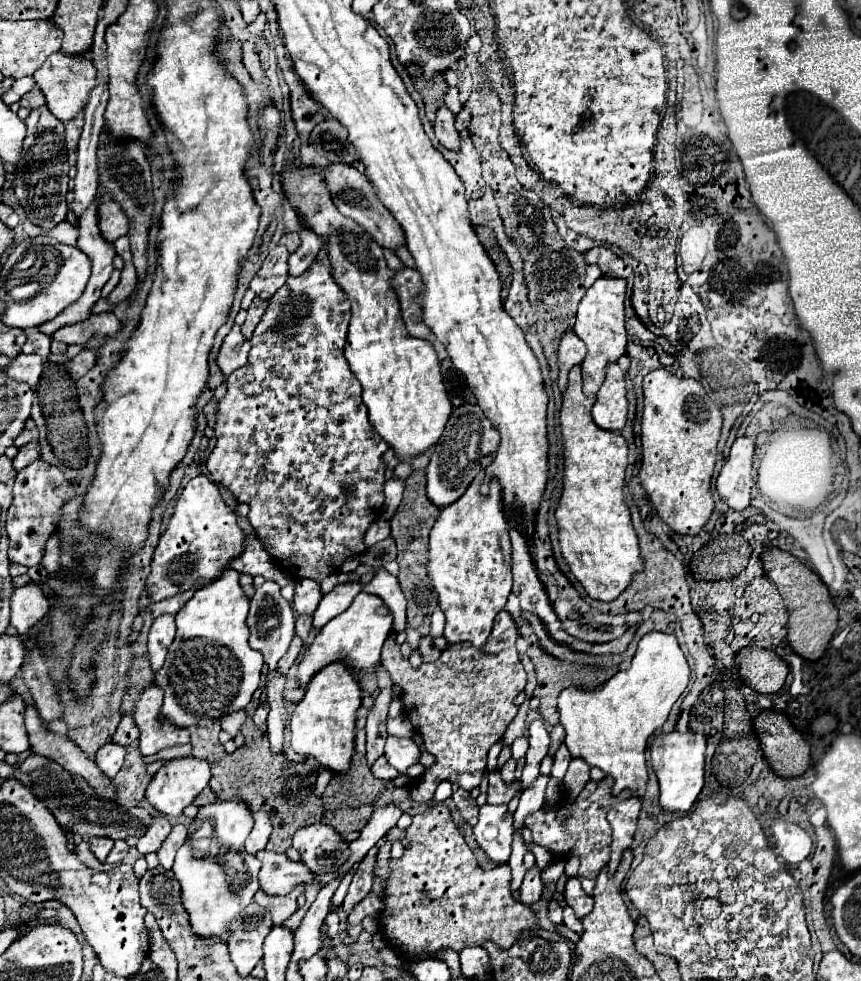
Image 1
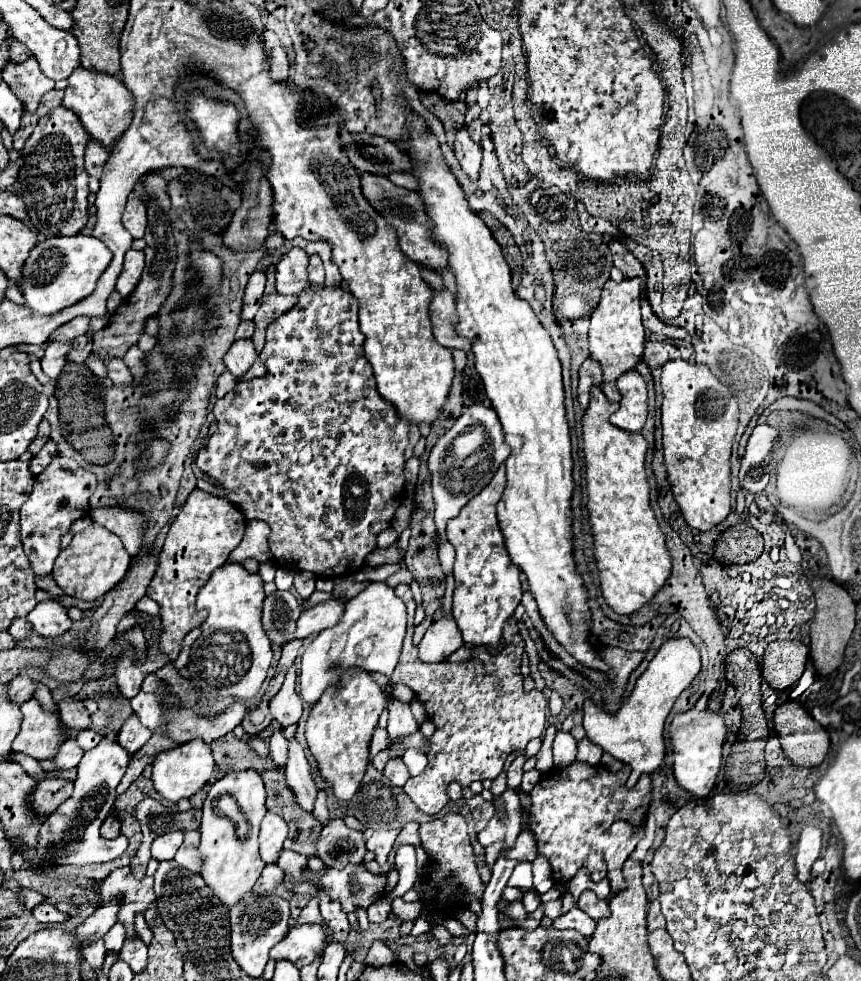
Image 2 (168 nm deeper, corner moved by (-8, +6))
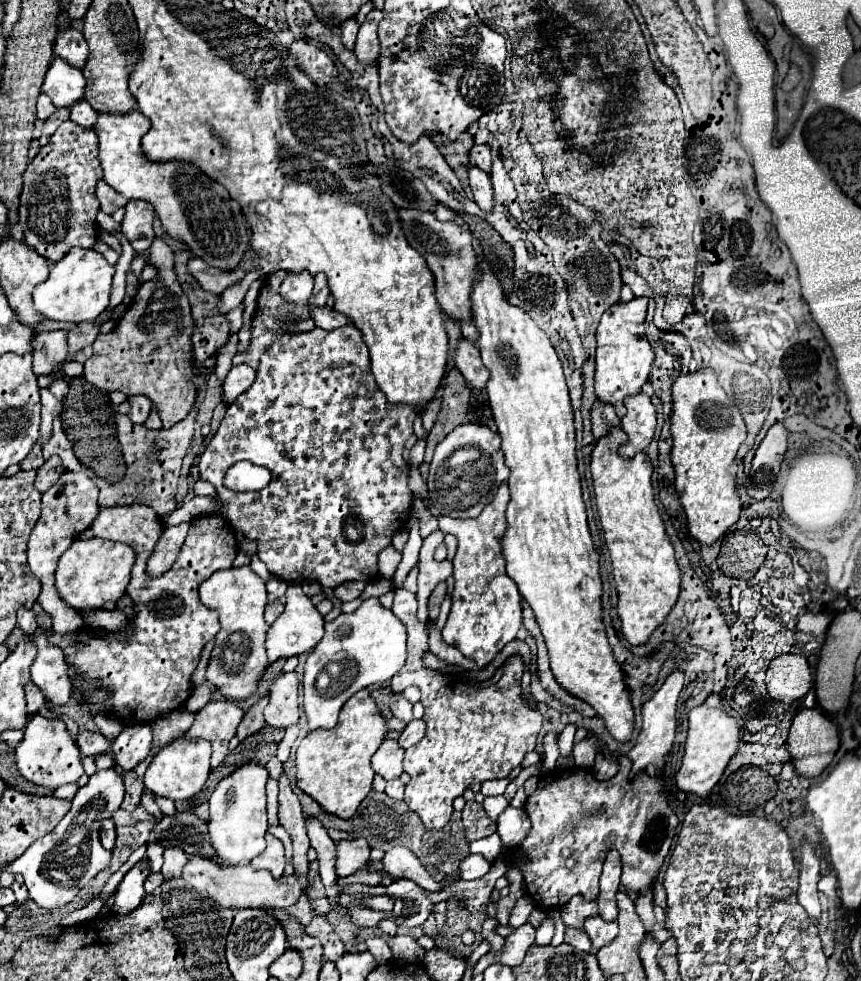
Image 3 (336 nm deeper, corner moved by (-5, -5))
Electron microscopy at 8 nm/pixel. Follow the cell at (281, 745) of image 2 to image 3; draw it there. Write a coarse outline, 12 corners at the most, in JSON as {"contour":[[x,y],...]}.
{"contour":[[287,775],[279,779],[279,823],[293,839],[295,875],[309,887],[305,817]]}

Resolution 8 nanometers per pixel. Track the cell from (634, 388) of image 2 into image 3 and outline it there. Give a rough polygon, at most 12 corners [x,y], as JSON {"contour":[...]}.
{"contour":[[645,393],[627,397],[619,455],[649,447],[657,411]]}

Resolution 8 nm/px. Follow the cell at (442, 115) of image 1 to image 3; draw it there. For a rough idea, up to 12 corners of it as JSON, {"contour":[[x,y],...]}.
{"contour":[[469,167],[469,185],[483,211],[493,207],[489,173]]}

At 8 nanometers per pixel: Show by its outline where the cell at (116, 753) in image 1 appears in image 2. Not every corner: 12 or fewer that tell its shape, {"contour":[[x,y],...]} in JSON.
{"contour":[[102,738],[78,764],[72,796],[48,816],[38,856],[110,862],[128,838],[98,836],[130,754]]}

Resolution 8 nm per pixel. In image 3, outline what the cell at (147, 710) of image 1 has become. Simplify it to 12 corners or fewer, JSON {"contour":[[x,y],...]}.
{"contour":[[211,701],[185,735],[211,741],[211,767],[229,753],[243,711]]}

